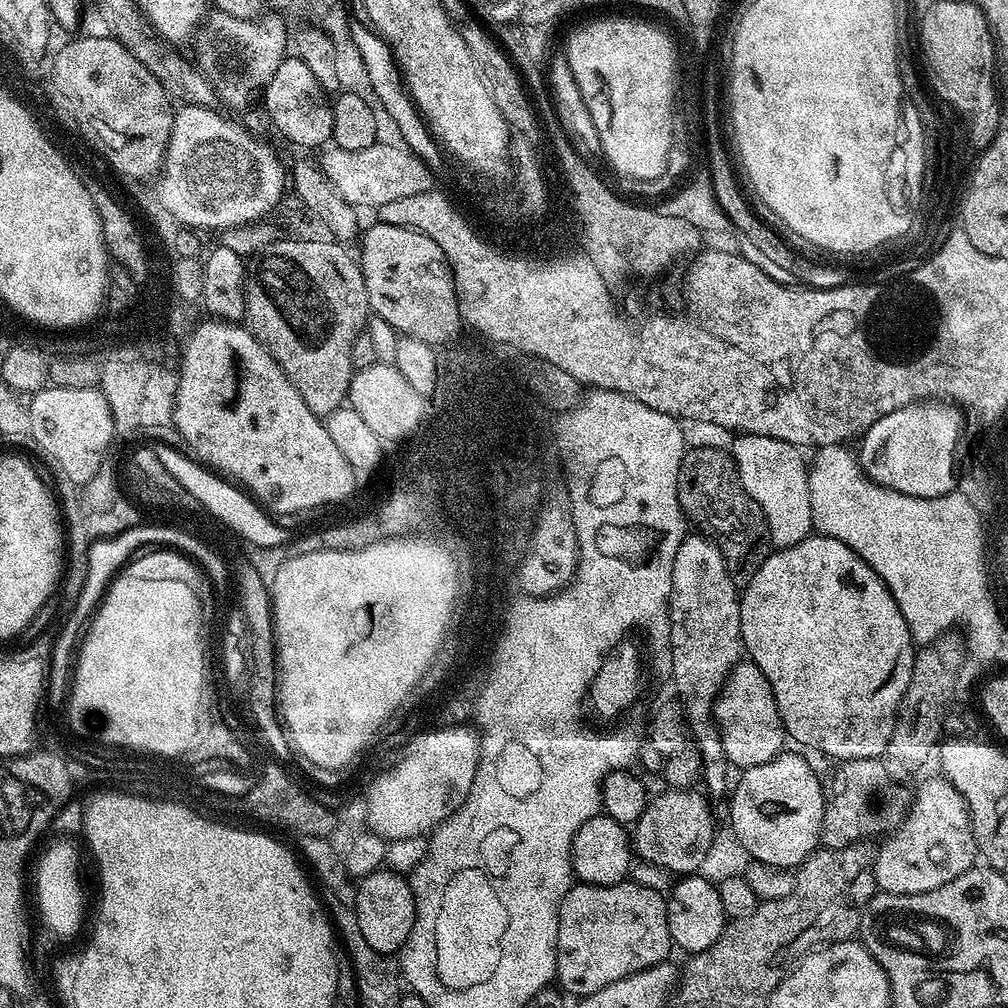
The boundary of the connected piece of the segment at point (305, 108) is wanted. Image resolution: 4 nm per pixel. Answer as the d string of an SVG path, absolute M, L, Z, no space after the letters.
M294 54L285 58L278 70L274 70L274 78L270 78L264 88L263 104L273 126L290 143L297 144L300 148L323 149L331 141L332 105L329 97L322 90L322 86L318 86L318 78L314 78L310 66L306 66L306 62L302 62Z

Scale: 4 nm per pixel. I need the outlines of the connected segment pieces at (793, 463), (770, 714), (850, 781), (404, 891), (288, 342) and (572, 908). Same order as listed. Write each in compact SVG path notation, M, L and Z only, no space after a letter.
M740 434L733 440L736 441L730 447L730 455L736 464L738 478L746 494L750 494L750 498L762 506L762 514L766 514L773 549L789 548L813 535L808 490L809 465L800 457L803 456L801 449L778 438Z
M740 662L729 672L716 696L712 715L720 728L722 748L726 750L728 763L733 769L762 766L762 762L770 762L785 751L784 723L778 714L770 682L766 682L766 674L762 674L760 667L754 663Z
M858 758L857 760L846 760L839 765L840 768L832 776L832 781L827 781L824 793L824 817L822 818L822 830L820 831L820 844L825 848L845 848L851 844L876 838L879 832L891 834L903 824L908 817L908 809L912 807L914 799L911 791L907 792L900 784L891 784L888 781L890 768L880 758Z
M385 866L369 876L359 877L354 888L354 907L358 914L359 929L368 945L389 954L399 953L403 949L416 917L416 899L407 875Z
M295 238L278 240L257 252L247 261L244 278L244 314L247 327L255 336L256 341L271 354L274 362L278 362L278 366L286 374L286 378L292 383L294 390L298 390L298 394L302 394L302 402L306 402L306 406L310 406L312 413L321 418L326 418L335 408L341 407L347 401L348 387L354 375L354 369L350 362L350 350L354 346L354 338L358 338L361 332L365 331L370 319L366 285L363 282L363 274L360 273L360 265L354 259L353 253L351 256L344 248L347 247L343 243L333 242L328 238L322 242L300 241Z
M576 882L560 903L555 979L558 984L560 980L559 987L565 993L573 992L576 998L589 996L602 990L602 986L610 986L610 982L618 982L618 978L665 963L669 959L668 948L672 947L668 933L668 906L661 893L631 882L611 886Z

